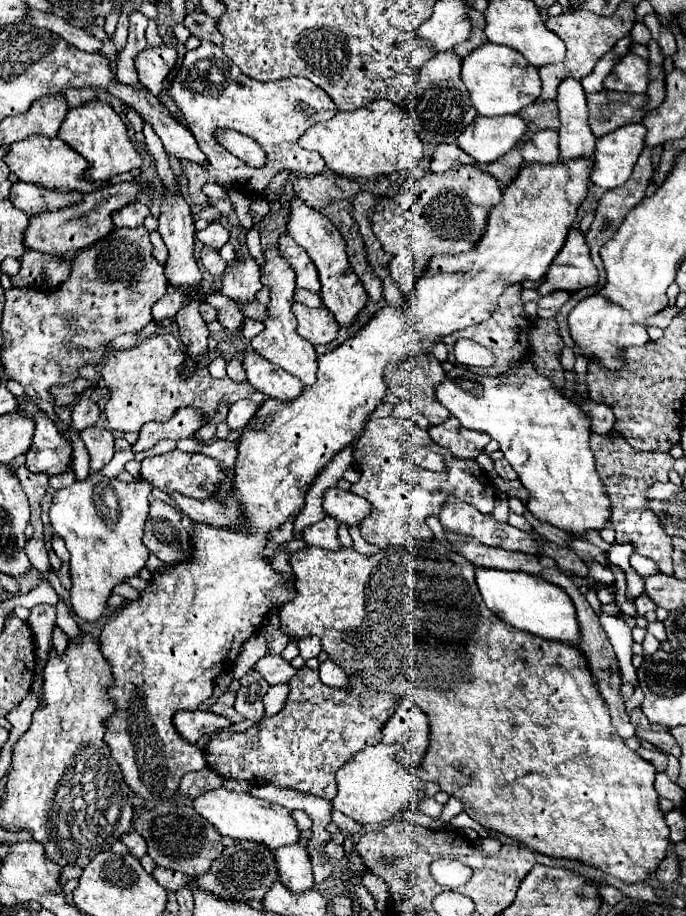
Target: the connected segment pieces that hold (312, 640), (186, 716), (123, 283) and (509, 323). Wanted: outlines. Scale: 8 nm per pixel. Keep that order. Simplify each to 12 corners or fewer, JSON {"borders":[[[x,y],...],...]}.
{"borders":[[[317,636],[297,638],[299,656],[313,658],[321,644]],[[179,710],[173,724],[183,740],[195,744],[231,722],[213,712]],[[145,226],[5,290],[1,364],[31,400],[99,366],[167,292]],[[520,284],[507,287],[487,322],[445,340],[449,360],[459,338],[475,340],[495,356],[499,376],[529,350],[529,326],[519,300]]]}

